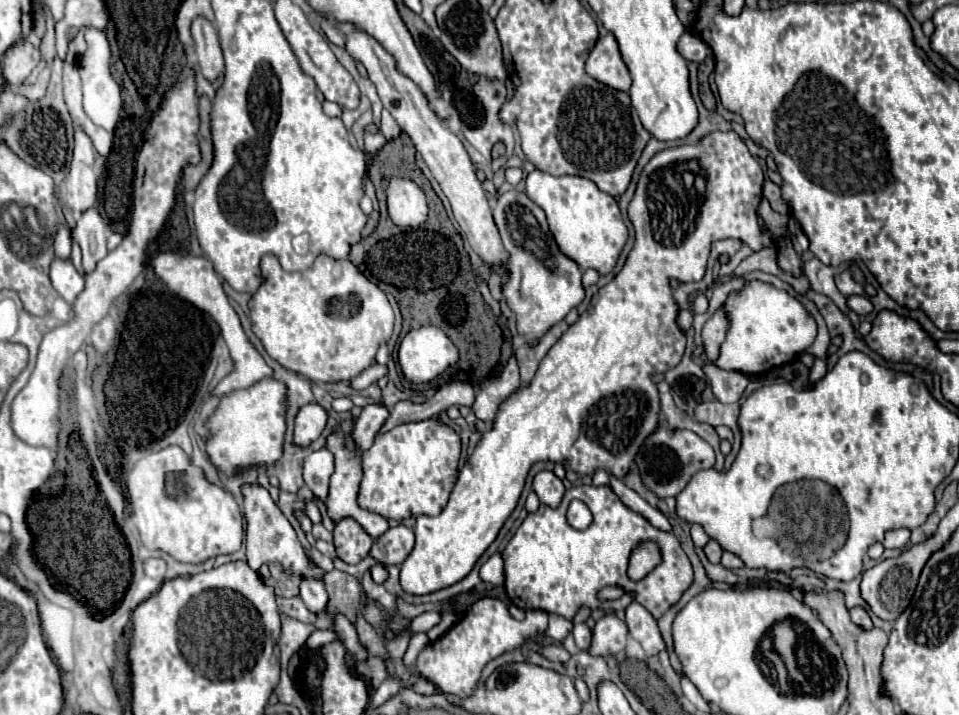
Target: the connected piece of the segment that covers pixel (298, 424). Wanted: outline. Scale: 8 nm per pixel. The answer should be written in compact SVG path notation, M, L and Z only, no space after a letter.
M313 402L313 404L305 404L299 408L297 416L295 416L295 428L293 428L293 444L297 448L307 448L311 442L315 442L325 426L327 426L327 410Z

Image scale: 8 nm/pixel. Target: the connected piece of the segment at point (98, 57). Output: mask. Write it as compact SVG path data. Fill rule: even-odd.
M87 28L85 40L87 40L89 48L83 54L81 66L79 66L79 74L81 74L81 82L83 82L83 110L93 124L101 126L103 130L115 130L123 100L121 100L119 84L113 80L113 76L109 72L109 62L111 62L109 42L105 38L105 32L97 30L97 28Z

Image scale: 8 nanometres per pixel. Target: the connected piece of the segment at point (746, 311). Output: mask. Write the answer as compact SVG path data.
M757 280L733 292L725 306L731 318L731 328L721 344L719 358L715 360L715 366L723 370L737 370L743 374L765 372L773 366L791 362L795 356L801 356L817 336L817 324L801 302L787 292Z

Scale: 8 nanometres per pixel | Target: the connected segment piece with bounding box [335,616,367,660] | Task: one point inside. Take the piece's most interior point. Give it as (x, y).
(347, 634)

